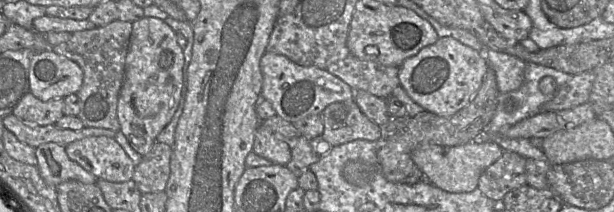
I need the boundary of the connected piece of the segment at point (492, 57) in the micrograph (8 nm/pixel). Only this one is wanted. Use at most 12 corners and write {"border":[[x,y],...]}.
{"border":[[491,49],[485,56],[500,93],[522,86],[526,62]]}

